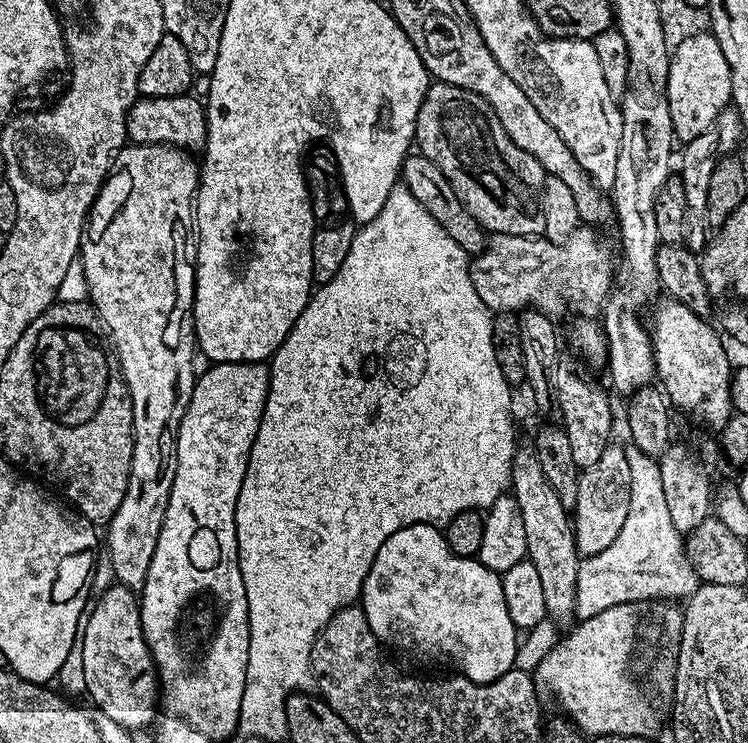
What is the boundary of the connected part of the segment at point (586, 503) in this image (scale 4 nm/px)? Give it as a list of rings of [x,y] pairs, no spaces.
[[[616,442],[609,443],[602,458],[598,458],[594,466],[581,471],[574,509],[576,551],[581,557],[599,554],[606,546],[613,545],[614,538],[625,525],[626,514],[629,513],[631,480],[624,451]]]

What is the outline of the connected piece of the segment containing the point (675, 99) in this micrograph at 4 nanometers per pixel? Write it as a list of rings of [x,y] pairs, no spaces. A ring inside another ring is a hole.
[[[705,31],[678,46],[669,57],[667,74],[667,98],[673,137],[679,143],[687,144],[711,131],[717,117],[731,103],[732,88],[729,62],[715,35]]]

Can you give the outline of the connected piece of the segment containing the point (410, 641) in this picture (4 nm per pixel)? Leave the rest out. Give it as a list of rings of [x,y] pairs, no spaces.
[[[435,524],[406,526],[382,542],[382,550],[378,550],[360,588],[358,604],[381,645],[405,652],[416,664],[441,664],[448,668],[444,670],[455,670],[470,682],[489,684],[502,678],[515,662],[518,629],[506,610],[501,573],[491,572],[479,559],[454,554]]]

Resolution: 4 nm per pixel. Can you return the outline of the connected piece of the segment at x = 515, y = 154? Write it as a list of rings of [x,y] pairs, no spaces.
[[[429,83],[416,115],[415,147],[454,186],[454,194],[474,214],[485,233],[539,236],[546,226],[546,173],[534,154],[520,149],[498,122],[498,114],[478,94],[453,84]]]

